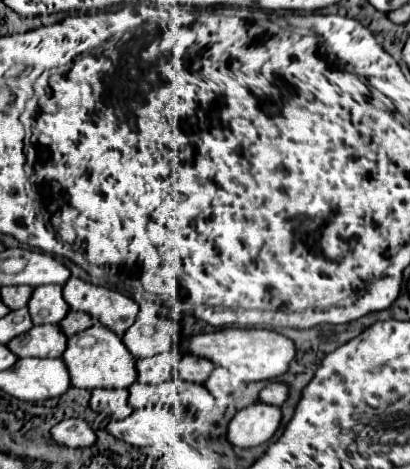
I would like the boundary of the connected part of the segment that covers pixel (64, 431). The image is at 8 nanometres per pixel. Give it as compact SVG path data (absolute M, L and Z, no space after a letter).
M64 419L52 429L52 439L66 447L90 447L96 441L96 431L86 419Z

